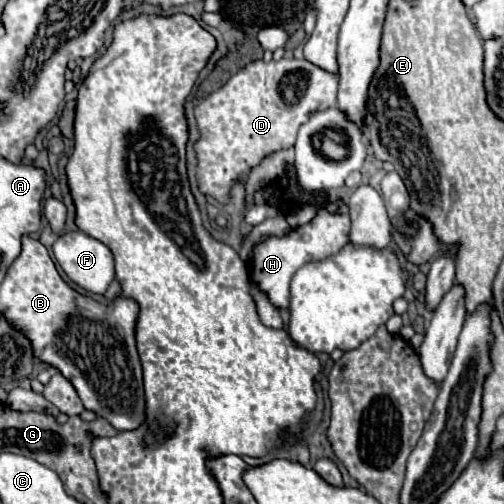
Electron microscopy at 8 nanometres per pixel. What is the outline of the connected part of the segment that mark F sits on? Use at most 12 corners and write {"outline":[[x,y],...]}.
{"outline":[[80,230],[60,236],[54,258],[89,294],[114,280],[114,258]]}

